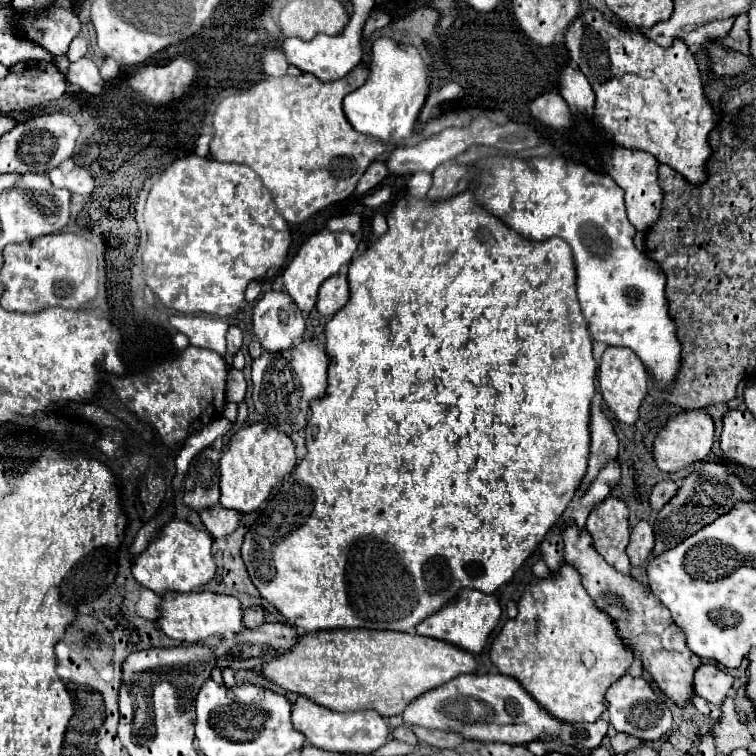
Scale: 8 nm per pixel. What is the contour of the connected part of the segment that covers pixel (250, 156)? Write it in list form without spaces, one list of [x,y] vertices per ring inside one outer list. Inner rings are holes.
[[[360,64],[346,78],[330,84],[324,84],[310,74],[300,74],[296,78],[264,78],[252,88],[238,90],[236,94],[219,92],[222,104],[214,114],[210,156],[218,162],[238,162],[256,170],[264,186],[272,192],[278,212],[290,224],[300,224],[322,208],[346,200],[370,162],[380,154],[388,154],[398,146],[418,144],[420,140],[438,134],[440,128],[468,126],[472,120],[466,112],[450,112],[432,118],[424,132],[412,134],[408,140],[380,142],[356,132],[342,110],[344,96],[360,88],[366,78],[368,68]]]

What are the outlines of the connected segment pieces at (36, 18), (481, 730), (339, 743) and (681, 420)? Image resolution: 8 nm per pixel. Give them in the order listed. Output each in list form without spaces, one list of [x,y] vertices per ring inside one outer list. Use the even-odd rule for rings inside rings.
[[[56,4],[42,10],[16,12],[16,20],[12,24],[16,28],[16,36],[40,44],[52,56],[66,54],[72,38],[80,32],[78,16]]]
[[[502,674],[456,676],[450,682],[424,692],[416,700],[412,700],[412,704],[408,704],[408,708],[404,708],[402,714],[396,716],[400,716],[406,726],[440,728],[482,742],[524,744],[536,740],[542,732],[550,732],[558,734],[564,744],[584,750],[598,748],[608,732],[608,722],[602,718],[596,720],[596,724],[562,724],[554,720],[534,702],[534,698],[514,678]]]
[[[298,696],[292,706],[292,726],[302,732],[308,742],[326,752],[338,754],[372,754],[390,740],[390,728],[384,718],[374,710],[356,710],[356,712],[332,712],[318,704],[312,704],[308,698]]]
[[[702,408],[700,410],[682,410],[680,414],[668,418],[664,428],[656,434],[654,446],[652,446],[652,456],[662,472],[674,474],[680,468],[694,464],[696,460],[704,460],[712,448],[712,442],[714,442],[714,422],[712,422],[712,416],[708,414],[708,410],[702,410]]]

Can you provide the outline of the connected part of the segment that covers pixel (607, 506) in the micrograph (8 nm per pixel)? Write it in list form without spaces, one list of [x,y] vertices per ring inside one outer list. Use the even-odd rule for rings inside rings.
[[[608,496],[608,498],[604,500],[604,504],[600,504],[600,506],[588,516],[586,528],[588,528],[588,532],[592,534],[592,542],[594,542],[596,552],[602,554],[604,560],[606,560],[610,566],[614,566],[616,570],[620,570],[622,574],[630,574],[630,560],[628,560],[628,556],[626,556],[626,546],[628,546],[628,536],[630,536],[628,506],[626,506],[622,500]]]

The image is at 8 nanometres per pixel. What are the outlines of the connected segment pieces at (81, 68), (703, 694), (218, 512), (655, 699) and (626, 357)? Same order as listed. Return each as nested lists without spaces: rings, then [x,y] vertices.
[[[80,58],[78,62],[70,62],[66,80],[94,96],[104,90],[104,80],[98,72],[98,66],[90,58]]]
[[[702,664],[694,674],[694,692],[710,704],[720,706],[732,688],[732,676],[716,664]]]
[[[214,504],[212,508],[206,508],[204,512],[200,512],[200,520],[204,524],[204,528],[214,536],[228,536],[238,528],[240,522],[240,514],[232,512],[228,508],[222,508],[222,504]]]
[[[622,676],[616,680],[618,684],[612,684],[606,692],[606,710],[610,714],[610,724],[616,732],[632,734],[642,740],[658,740],[664,738],[672,728],[672,714],[666,704],[660,700],[660,692],[656,692],[644,678],[630,678]]]
[[[608,346],[602,356],[600,370],[598,370],[598,382],[600,382],[600,392],[610,412],[614,412],[614,416],[620,422],[634,424],[638,420],[638,408],[646,396],[646,368],[640,362],[640,358],[628,348]]]

